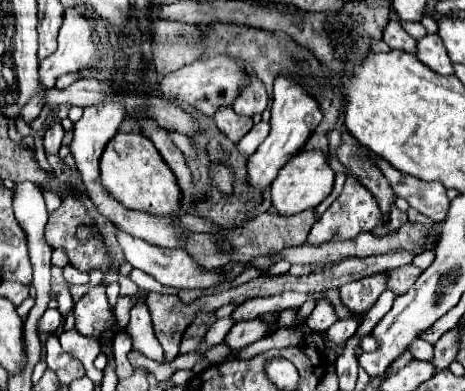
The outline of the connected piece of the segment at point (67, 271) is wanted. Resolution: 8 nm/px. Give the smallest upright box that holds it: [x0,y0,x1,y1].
[63,264,89,285]

